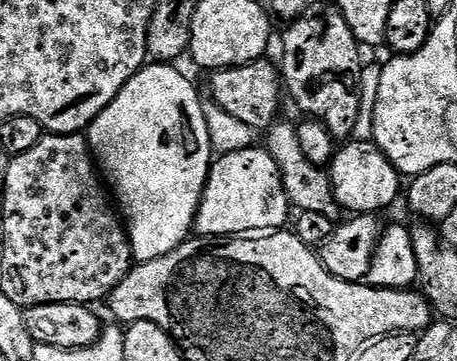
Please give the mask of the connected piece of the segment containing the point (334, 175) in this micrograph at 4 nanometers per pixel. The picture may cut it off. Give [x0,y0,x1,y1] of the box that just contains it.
[327,141,403,215]

